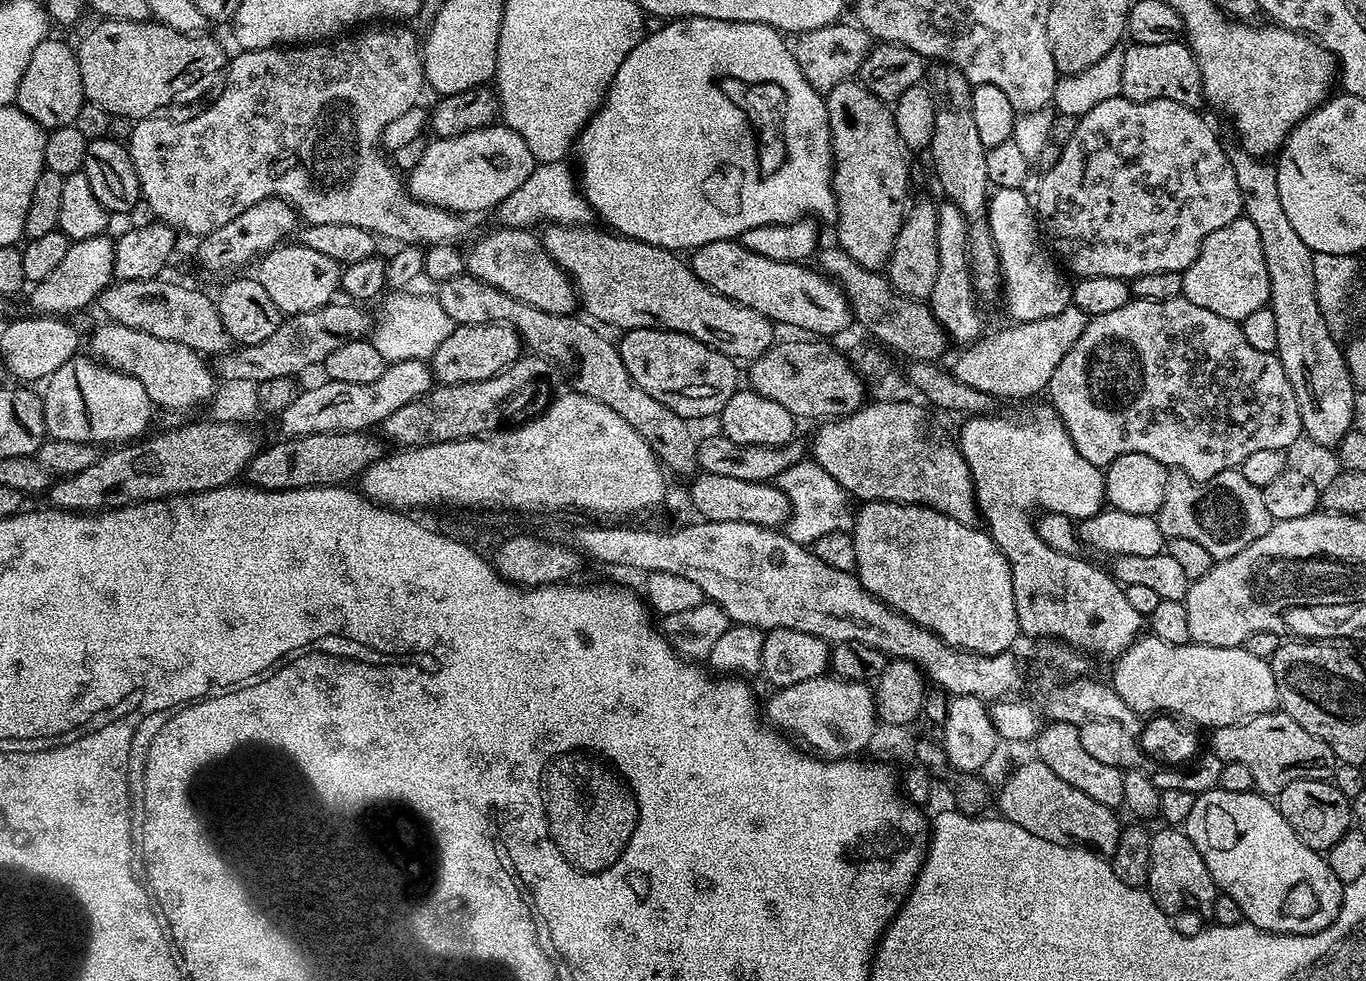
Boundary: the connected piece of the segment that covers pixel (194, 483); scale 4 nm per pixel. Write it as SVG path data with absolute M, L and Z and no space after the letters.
M206 418L113 447L89 469L57 479L46 493L47 503L63 512L91 514L142 500L166 500L170 496L225 488L257 454L256 436L247 427L244 422Z

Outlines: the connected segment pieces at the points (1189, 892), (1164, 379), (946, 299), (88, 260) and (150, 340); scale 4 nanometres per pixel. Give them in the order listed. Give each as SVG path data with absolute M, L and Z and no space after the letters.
M1164 826L1161 829L1161 832L1151 833L1147 891L1156 899L1156 905L1167 913L1173 911L1176 892L1184 892L1186 899L1207 909L1216 901L1218 889L1210 870L1206 870L1206 862L1202 862L1202 854L1198 854L1194 842L1190 842L1190 838L1179 827Z
M1132 298L1126 306L1110 310L1110 314L1091 317L1086 330L1082 332L1082 338L1078 338L1078 342L1070 346L1070 354L1066 354L1066 358L1058 362L1058 370L1054 370L1050 378L1046 396L1052 399L1049 400L1051 407L1056 409L1078 454L1082 454L1086 462L1107 466L1113 464L1122 454L1150 454L1150 458L1158 458L1158 462L1162 462L1165 468L1184 472L1191 480L1197 482L1214 478L1214 474L1239 469L1242 461L1250 458L1250 454L1255 454L1257 450L1284 452L1302 435L1298 398L1294 398L1294 386L1290 386L1290 378L1286 378L1286 370L1280 357L1275 352L1254 350L1254 346L1246 342L1237 321L1222 318L1210 310L1202 310L1202 306L1194 306L1194 302L1183 298L1162 302Z
M950 202L939 205L938 218L938 282L934 282L934 290L930 297L932 316L940 324L941 329L949 337L963 342L979 340L982 335L980 316L976 313L977 293L970 275L970 261L966 255L968 250L968 226L964 216Z
M105 234L73 240L68 245L62 262L44 280L35 281L27 293L32 303L31 311L36 314L68 314L64 312L78 312L88 303L99 297L100 291L113 283L112 267L114 266L114 250L116 249L113 237Z
M104 322L92 336L90 352L101 364L138 378L138 382L146 386L146 394L153 405L159 407L160 404L164 408L207 405L217 392L217 377L201 353L185 344L166 342L166 338L154 338L154 334L142 334L142 330L134 330L130 326Z

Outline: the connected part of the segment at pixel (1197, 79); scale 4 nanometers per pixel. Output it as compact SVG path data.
M1175 40L1161 44L1132 42L1129 45L1124 48L1122 86L1120 87L1125 98L1134 102L1169 100L1194 109L1199 109L1205 103L1198 62L1187 43Z

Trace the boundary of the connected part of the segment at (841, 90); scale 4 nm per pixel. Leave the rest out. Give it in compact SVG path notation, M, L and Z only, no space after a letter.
M856 78L844 80L830 89L826 93L824 105L828 111L828 125L832 135L832 193L836 195L835 243L843 252L850 254L858 266L876 270L887 265L892 257L896 235L904 225L904 199L908 196L908 160L904 157L906 149L900 142L896 117L885 101L870 94L870 90L866 90Z

